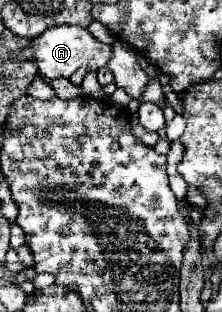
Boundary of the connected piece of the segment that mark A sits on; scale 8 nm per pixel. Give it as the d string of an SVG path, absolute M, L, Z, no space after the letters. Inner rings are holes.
M52 26L34 38L34 46L24 50L22 58L36 60L38 72L46 78L70 78L80 66L86 66L90 72L98 72L110 60L110 46L98 42L82 26Z

